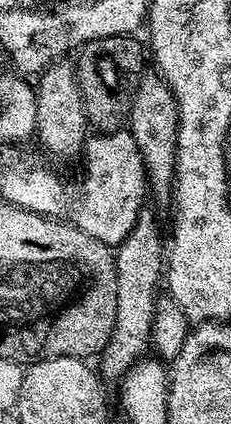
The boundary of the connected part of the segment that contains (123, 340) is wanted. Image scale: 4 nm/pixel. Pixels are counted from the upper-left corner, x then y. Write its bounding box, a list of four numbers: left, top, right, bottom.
[100,208,164,380]

